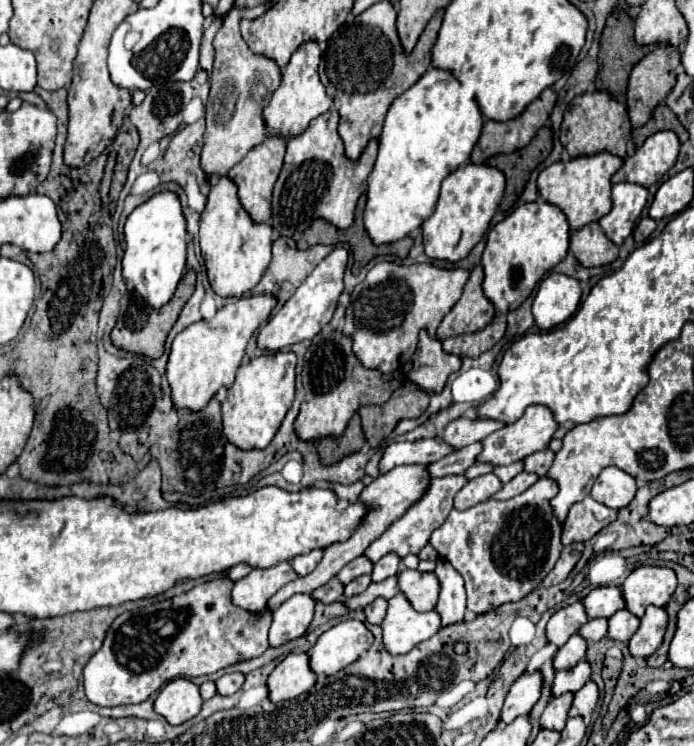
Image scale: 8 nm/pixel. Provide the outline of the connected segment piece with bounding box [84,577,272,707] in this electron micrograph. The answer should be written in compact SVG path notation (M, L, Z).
M212 579L202 585L192 587L186 593L174 595L172 601L158 601L152 605L146 605L142 609L124 611L118 615L108 629L106 641L98 653L92 655L92 659L84 667L84 691L90 703L98 707L114 707L114 705L126 705L126 703L142 703L146 701L154 691L158 691L164 683L176 679L176 677L198 677L198 675L210 675L224 667L230 667L240 661L248 661L254 657L260 657L270 645L268 645L268 629L272 621L270 611L262 611L260 615L254 615L250 611L244 611L230 601L230 591L234 583L226 579Z

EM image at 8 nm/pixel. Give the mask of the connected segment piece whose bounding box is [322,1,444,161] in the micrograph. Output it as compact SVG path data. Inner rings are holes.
M380 1L346 23L336 35L330 37L324 51L324 71L328 81L322 81L328 95L334 101L334 109L340 113L338 133L344 141L348 159L356 161L370 139L376 139L382 131L382 123L388 107L400 93L404 93L420 75L430 67L430 51L436 43L436 35L442 23L444 9L436 13L436 19L430 19L424 33L418 39L418 45L410 55L404 55L398 33L396 33L396 11L392 3Z

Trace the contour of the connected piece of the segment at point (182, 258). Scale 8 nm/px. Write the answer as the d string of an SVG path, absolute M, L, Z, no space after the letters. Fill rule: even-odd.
M162 191L136 207L124 225L126 249L122 257L122 279L146 301L148 307L164 307L186 269L186 219L172 191Z

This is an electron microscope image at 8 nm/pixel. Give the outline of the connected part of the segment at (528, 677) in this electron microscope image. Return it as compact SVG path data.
M540 671L520 675L512 683L512 687L510 687L508 695L506 695L506 703L502 707L500 721L502 723L512 723L518 715L528 715L530 709L540 699L540 687L542 687Z

